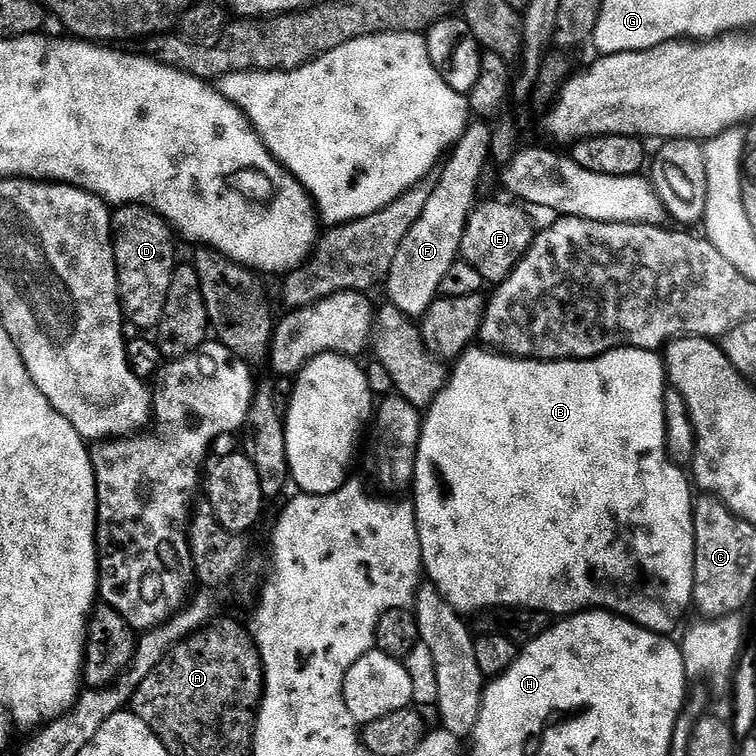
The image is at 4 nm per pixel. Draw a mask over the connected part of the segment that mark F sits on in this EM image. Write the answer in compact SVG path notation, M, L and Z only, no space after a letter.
M465 132L443 165L444 173L441 174L440 181L435 181L426 202L426 210L422 210L418 222L410 226L406 238L402 238L402 246L398 246L398 254L394 254L394 262L386 277L388 300L393 304L389 305L405 318L423 317L432 301L437 299L450 266L460 256L468 217L472 215L477 203L476 192L478 193L480 178L486 168L480 163L480 156L486 156L484 132Z

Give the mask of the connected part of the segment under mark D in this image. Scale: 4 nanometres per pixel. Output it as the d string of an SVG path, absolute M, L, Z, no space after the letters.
M138 204L121 205L113 211L112 231L116 246L116 269L120 283L120 309L124 312L124 319L136 328L155 329L162 318L162 310L166 306L166 294L170 290L172 272L177 266L176 248L172 245L174 230L171 225L147 206Z

